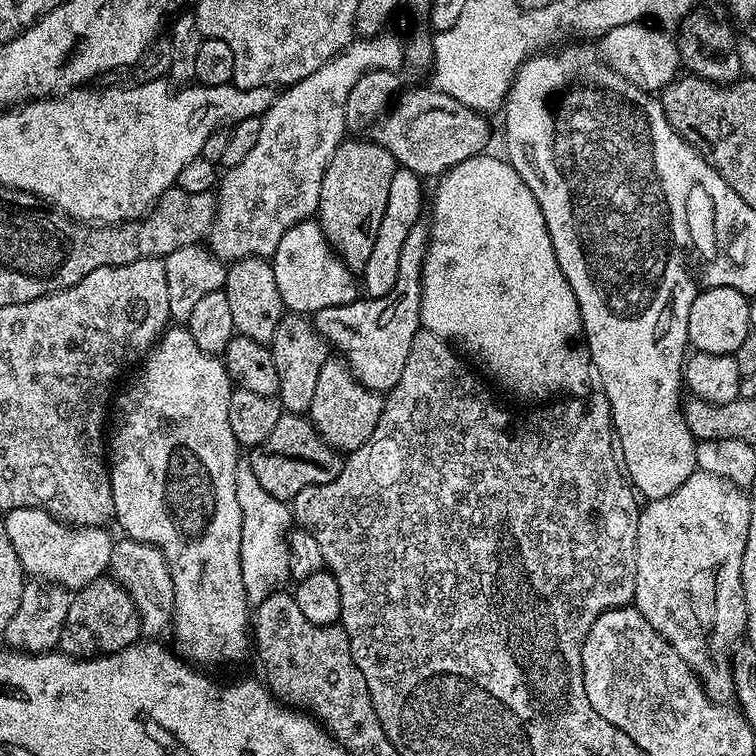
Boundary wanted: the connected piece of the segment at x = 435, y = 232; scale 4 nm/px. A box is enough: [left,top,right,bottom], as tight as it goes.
[421,155,594,402]

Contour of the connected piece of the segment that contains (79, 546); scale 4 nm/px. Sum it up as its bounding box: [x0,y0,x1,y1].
[2,508,114,590]

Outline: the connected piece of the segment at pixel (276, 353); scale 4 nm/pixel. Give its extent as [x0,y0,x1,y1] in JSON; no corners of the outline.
[270,314,330,413]

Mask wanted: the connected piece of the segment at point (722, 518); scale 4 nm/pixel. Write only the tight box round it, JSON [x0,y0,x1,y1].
[634,470,750,702]

